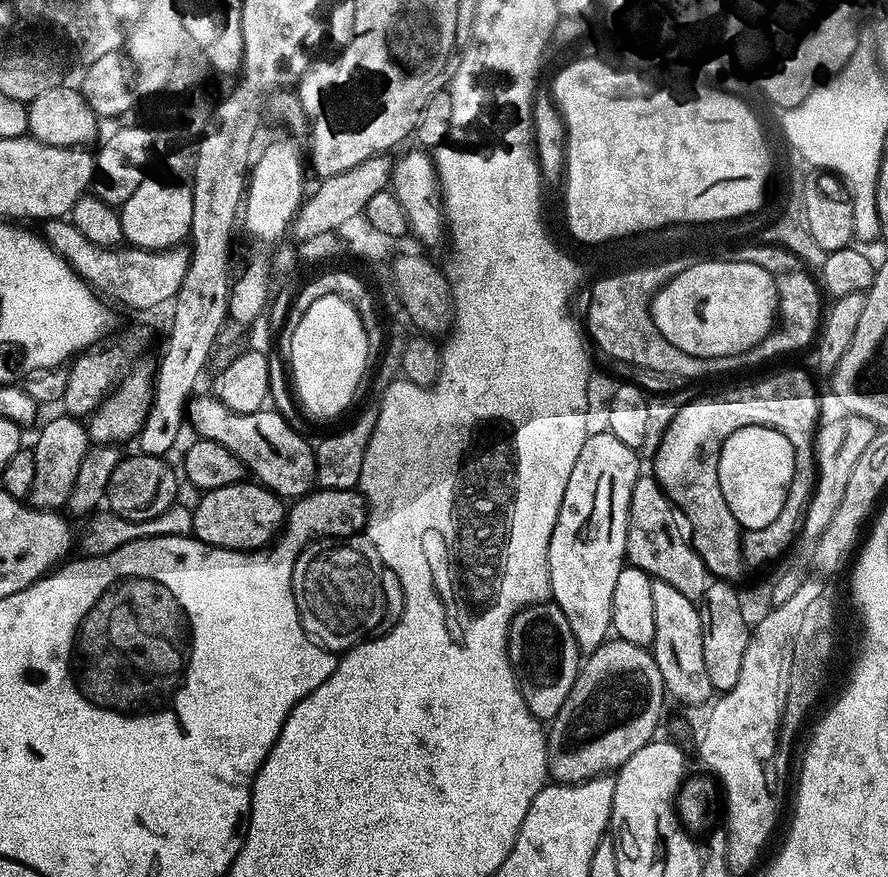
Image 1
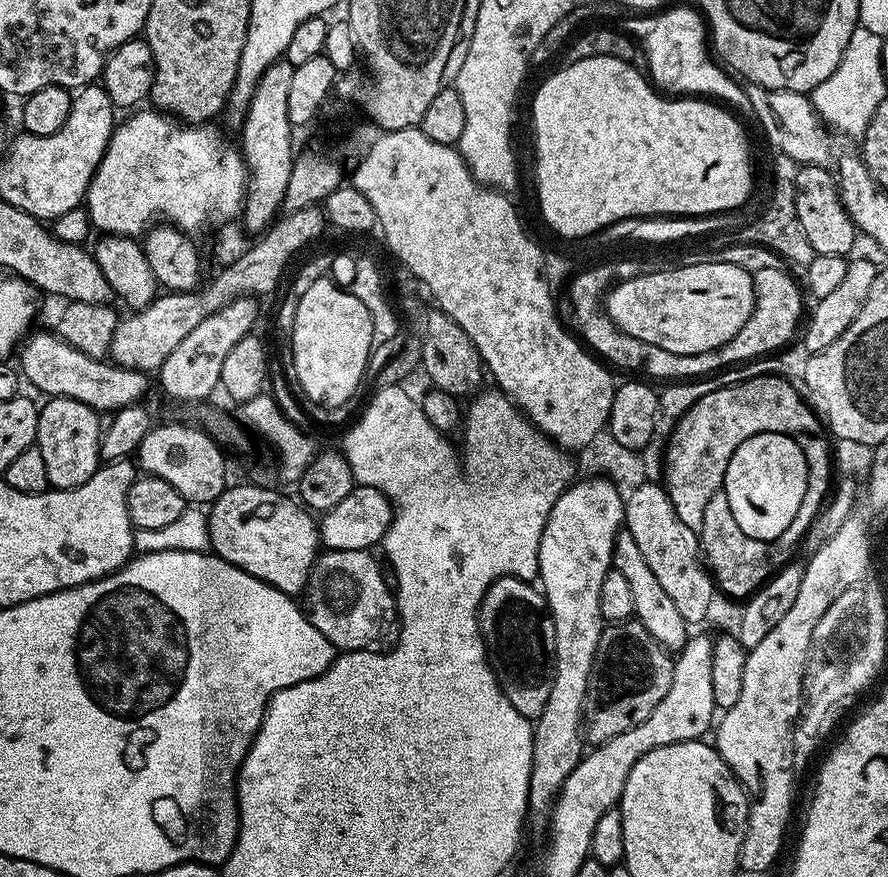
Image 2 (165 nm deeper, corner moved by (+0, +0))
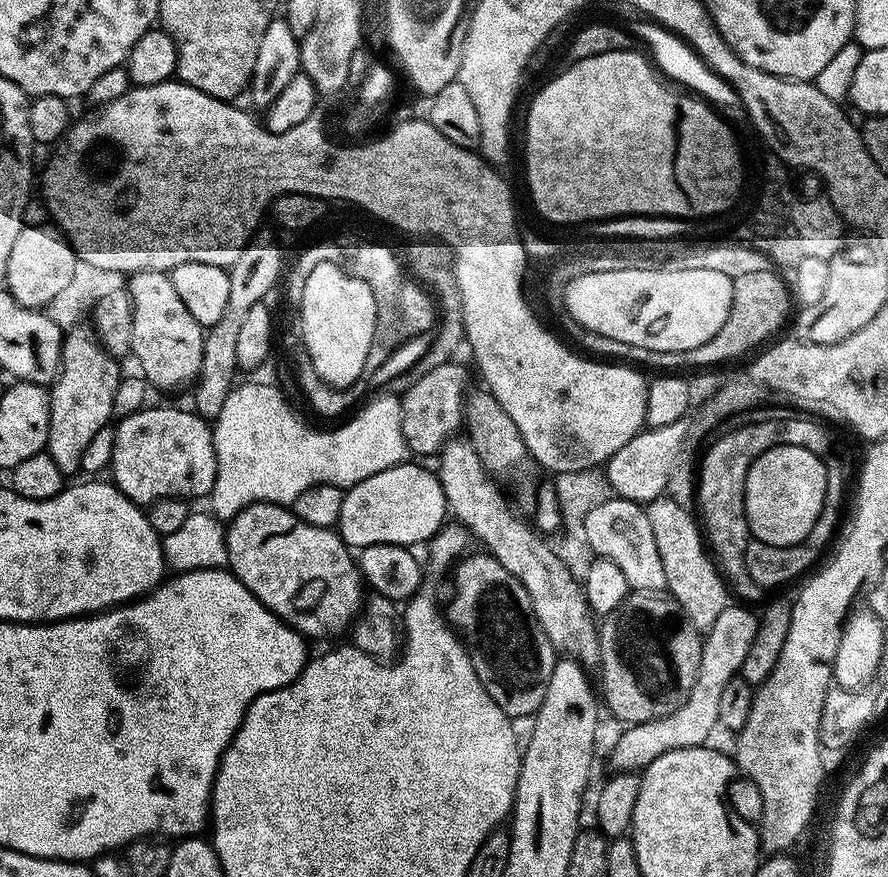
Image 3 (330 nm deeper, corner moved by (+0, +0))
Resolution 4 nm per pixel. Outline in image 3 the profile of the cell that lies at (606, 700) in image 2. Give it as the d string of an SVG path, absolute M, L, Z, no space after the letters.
M651 592L629 594L610 615L603 617L598 631L600 633L600 662L598 665L600 684L598 680L598 688L602 693L603 707L605 709L608 707L609 710L621 720L621 725L631 726L634 724L645 724L651 720L669 716L671 712L678 710L678 706L682 706L682 702L686 702L686 698L694 686L694 678L698 678L698 666L700 665L700 659L702 658L702 633L692 625L690 618L686 618L686 614L680 609L678 602L672 599L671 595L653 594Z

